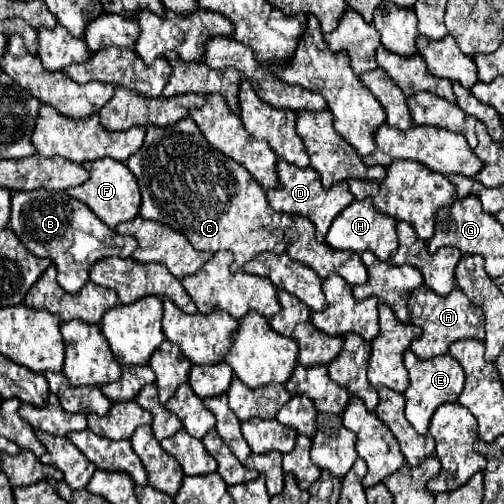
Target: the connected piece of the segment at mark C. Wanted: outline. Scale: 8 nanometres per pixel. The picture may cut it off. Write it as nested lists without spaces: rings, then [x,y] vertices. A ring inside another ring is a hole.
[[[190,116],[166,128],[148,124],[142,148],[128,158],[126,166],[136,176],[140,186],[142,194],[140,216],[146,220],[162,222],[172,230],[186,234],[186,238],[196,250],[210,250],[210,252],[230,250],[234,254],[232,272],[240,270],[248,260],[252,260],[252,256],[260,252],[272,252],[272,254],[286,252],[286,244],[292,234],[292,216],[272,210],[268,206],[266,192],[250,176],[250,172],[232,158],[218,152],[212,144],[208,144],[198,126],[190,120]]]

